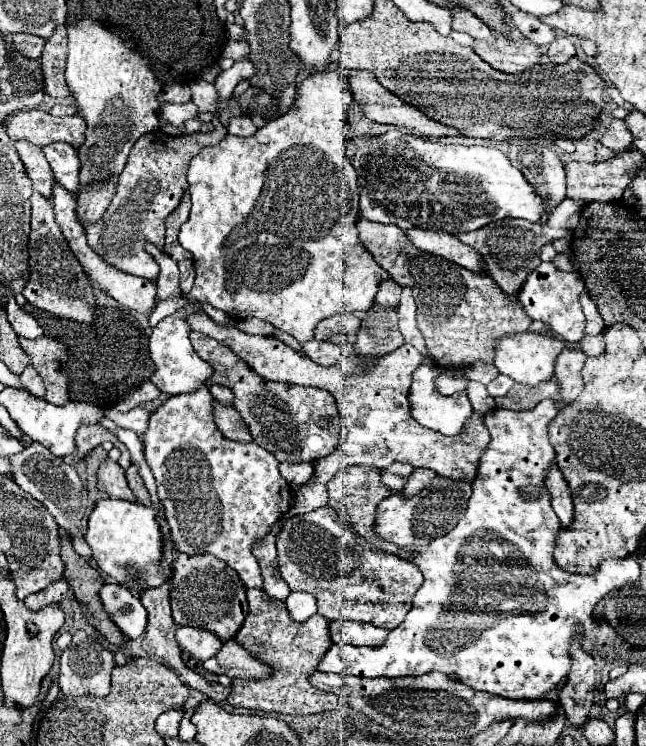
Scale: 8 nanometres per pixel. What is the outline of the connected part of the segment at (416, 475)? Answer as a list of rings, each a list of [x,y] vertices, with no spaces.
[[[415,468],[413,474],[409,476],[409,482],[403,490],[403,496],[415,496],[419,490],[425,488],[425,484],[429,484],[429,480],[433,480],[437,474],[431,470],[423,470],[423,468]]]

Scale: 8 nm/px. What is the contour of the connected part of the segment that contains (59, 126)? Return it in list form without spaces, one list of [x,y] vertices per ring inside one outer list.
[[[27,110],[7,116],[5,128],[11,140],[29,140],[41,148],[51,142],[67,142],[79,148],[85,142],[87,124],[79,114],[55,118],[43,110]]]

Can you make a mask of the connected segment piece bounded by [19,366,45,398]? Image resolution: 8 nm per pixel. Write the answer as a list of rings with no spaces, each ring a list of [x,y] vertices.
[[[27,366],[27,368],[25,368],[25,372],[23,372],[19,378],[21,378],[21,382],[23,382],[23,386],[25,386],[25,390],[27,390],[27,392],[35,394],[37,398],[43,398],[43,396],[45,396],[43,380],[41,380],[41,376],[35,372],[35,368]]]

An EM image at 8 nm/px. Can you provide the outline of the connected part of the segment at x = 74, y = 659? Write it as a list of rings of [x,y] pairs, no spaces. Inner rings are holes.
[[[83,630],[73,634],[73,642],[61,654],[61,670],[59,670],[59,688],[65,696],[107,696],[111,688],[111,670],[113,670],[113,654],[103,648],[93,636]]]

